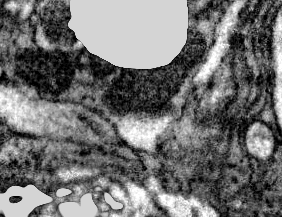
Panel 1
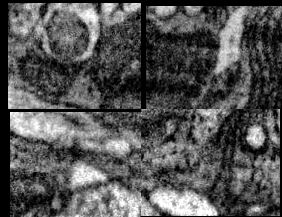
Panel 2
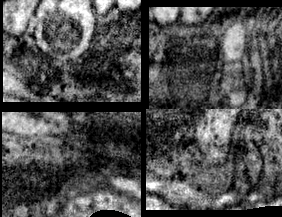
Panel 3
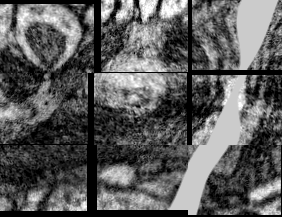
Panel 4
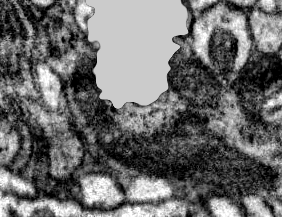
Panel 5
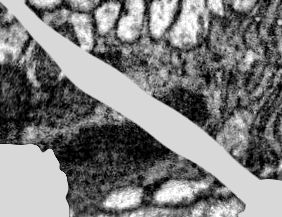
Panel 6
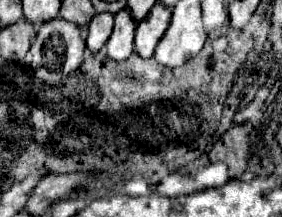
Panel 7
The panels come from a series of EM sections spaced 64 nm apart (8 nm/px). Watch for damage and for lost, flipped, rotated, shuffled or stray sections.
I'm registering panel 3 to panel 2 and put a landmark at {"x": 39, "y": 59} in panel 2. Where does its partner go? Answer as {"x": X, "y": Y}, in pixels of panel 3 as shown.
{"x": 34, "y": 49}

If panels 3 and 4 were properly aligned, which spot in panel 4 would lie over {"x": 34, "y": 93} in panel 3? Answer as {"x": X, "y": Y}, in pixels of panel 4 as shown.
{"x": 18, "y": 96}

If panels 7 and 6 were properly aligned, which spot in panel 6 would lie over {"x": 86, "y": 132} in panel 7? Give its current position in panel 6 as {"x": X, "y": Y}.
{"x": 76, "y": 144}

